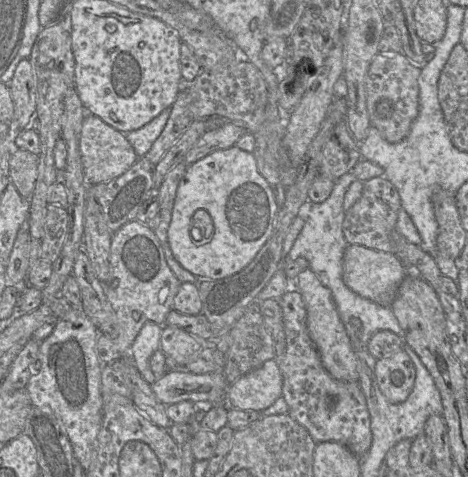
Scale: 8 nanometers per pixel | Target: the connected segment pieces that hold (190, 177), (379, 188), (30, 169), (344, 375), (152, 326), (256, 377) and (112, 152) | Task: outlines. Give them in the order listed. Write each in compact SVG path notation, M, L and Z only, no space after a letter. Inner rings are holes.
M237 146L214 151L188 165L173 204L167 242L175 260L200 279L221 279L245 268L270 237L277 206L273 191L259 172L253 153ZM206 210L213 221L211 239L202 240L195 212Z
M384 176L364 181L361 197L345 212L342 230L346 241L348 244L356 244L395 255L392 234L397 232L396 221L400 208L398 191Z
M15 148L10 157L10 178L19 194L29 199L38 175L39 156L22 148Z
M310 268L297 275L293 281L293 286L303 298L307 311L308 333L319 352L325 369L337 380L359 381L357 359L344 324L338 315L330 290L321 283L318 276Z
M147 321L133 341L130 350L131 358L139 373L150 385L158 378L150 368L149 359L160 347L161 332L162 325Z
M270 359L242 375L226 391L231 408L262 411L282 396L283 378L277 360Z
M87 113L79 138L79 150L87 186L104 183L125 173L139 158L125 134Z

